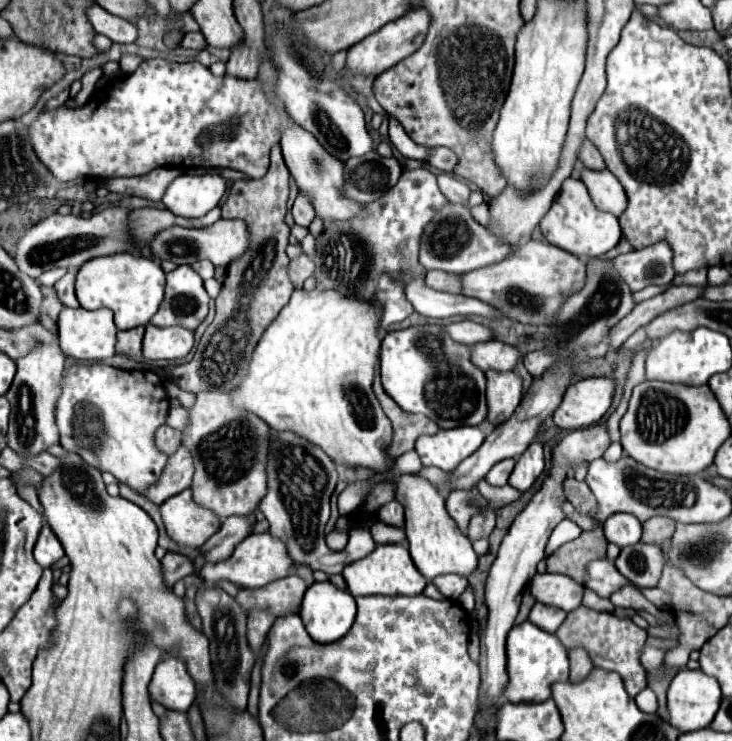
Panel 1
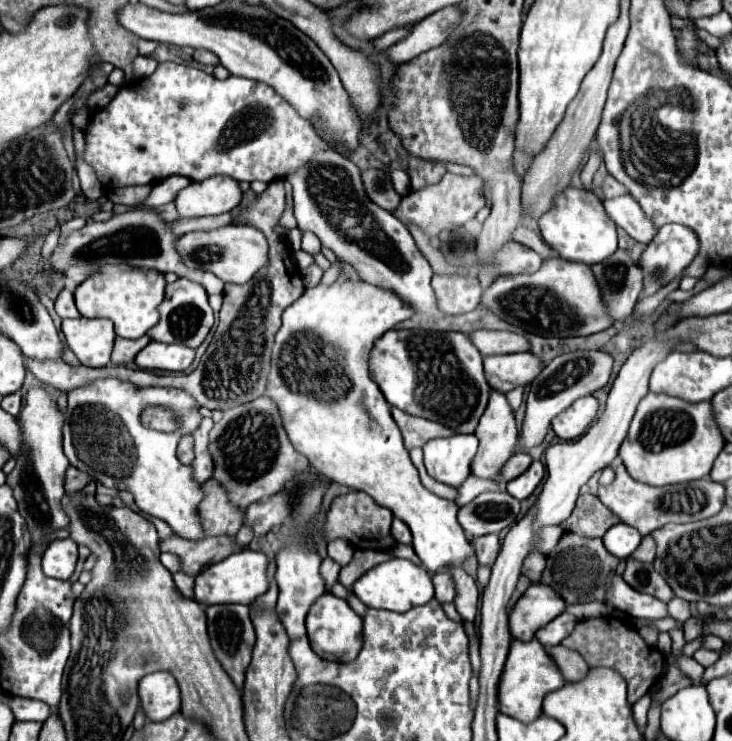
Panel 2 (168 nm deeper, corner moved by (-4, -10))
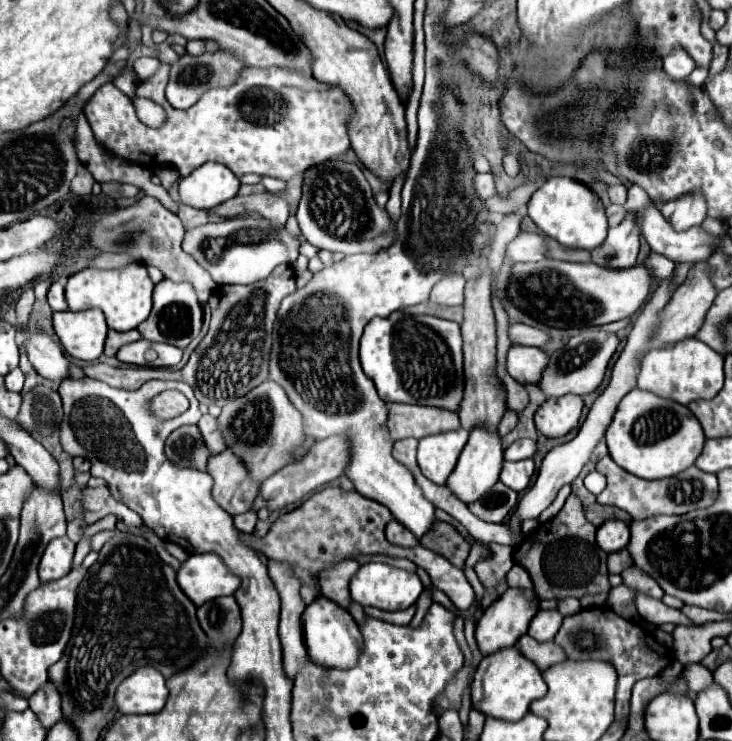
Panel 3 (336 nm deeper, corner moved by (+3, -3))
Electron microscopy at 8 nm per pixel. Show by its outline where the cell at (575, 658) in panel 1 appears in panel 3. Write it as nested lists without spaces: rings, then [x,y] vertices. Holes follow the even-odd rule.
[[[522,635],[518,639],[518,649],[522,655],[526,655],[528,661],[536,663],[536,667],[540,671],[546,671],[548,667],[566,661],[564,651],[560,651],[560,647],[556,647],[554,641],[546,641],[546,643],[538,643],[536,639],[532,639],[530,635]]]

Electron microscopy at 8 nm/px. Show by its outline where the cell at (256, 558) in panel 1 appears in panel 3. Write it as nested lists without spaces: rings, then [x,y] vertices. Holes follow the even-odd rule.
[[[194,553],[178,569],[178,585],[188,599],[200,607],[216,597],[234,595],[240,579],[232,575],[214,553]]]

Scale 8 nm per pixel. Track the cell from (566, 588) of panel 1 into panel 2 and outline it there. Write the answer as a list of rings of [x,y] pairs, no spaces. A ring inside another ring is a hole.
[[[531,584],[509,614],[513,638],[533,638],[539,626],[545,626],[563,614],[567,602],[547,584]]]

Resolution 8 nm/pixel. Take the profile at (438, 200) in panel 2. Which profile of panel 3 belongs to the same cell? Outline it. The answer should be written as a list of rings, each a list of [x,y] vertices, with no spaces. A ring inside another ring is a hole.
[[[478,173],[476,175],[476,193],[482,199],[488,199],[492,195],[496,195],[496,187],[494,187],[494,175],[492,173]]]

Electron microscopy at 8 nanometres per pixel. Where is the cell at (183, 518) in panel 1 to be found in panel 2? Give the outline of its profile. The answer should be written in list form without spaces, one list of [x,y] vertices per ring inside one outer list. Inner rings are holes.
[[[203,482],[205,498],[197,506],[197,514],[203,524],[205,536],[235,536],[243,524],[243,510],[233,510],[229,506],[227,494],[215,486],[215,482]]]

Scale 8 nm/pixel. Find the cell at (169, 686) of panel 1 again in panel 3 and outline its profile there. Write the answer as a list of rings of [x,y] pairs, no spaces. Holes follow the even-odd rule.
[[[150,665],[136,669],[116,689],[116,707],[120,713],[156,713],[168,697],[166,679]]]

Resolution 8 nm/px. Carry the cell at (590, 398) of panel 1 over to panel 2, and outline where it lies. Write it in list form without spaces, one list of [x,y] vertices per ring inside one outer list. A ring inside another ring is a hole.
[[[583,396],[577,402],[573,402],[563,414],[559,414],[551,426],[561,440],[575,440],[585,434],[585,430],[595,420],[597,412],[599,412],[597,398]]]

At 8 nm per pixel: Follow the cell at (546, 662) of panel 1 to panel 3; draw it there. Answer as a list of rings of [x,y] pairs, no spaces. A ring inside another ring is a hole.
[[[518,647],[502,649],[494,655],[488,655],[480,661],[472,685],[470,685],[470,697],[472,697],[472,709],[484,713],[486,717],[496,717],[504,721],[516,721],[522,719],[528,713],[528,707],[532,701],[540,699],[546,693],[546,683],[542,679],[542,673],[534,663],[530,663]]]

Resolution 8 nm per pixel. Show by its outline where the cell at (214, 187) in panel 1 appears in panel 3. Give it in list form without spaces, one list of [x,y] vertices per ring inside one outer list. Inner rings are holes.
[[[204,163],[188,177],[180,179],[180,201],[196,209],[214,209],[236,197],[240,181],[218,163]]]

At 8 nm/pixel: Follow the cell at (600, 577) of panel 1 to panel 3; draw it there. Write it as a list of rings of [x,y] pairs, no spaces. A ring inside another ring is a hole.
[[[636,593],[636,607],[638,607],[640,617],[654,625],[662,625],[662,623],[694,625],[680,609],[672,609],[672,607],[664,605],[662,601],[652,599],[650,595],[644,595],[644,593]]]

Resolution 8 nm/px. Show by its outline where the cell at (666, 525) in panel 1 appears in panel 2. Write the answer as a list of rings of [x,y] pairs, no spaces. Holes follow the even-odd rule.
[[[645,536],[639,544],[639,548],[635,550],[635,554],[631,554],[635,560],[641,560],[641,562],[653,562],[655,560],[655,552],[657,552],[657,546],[655,546],[655,538],[653,536]]]

